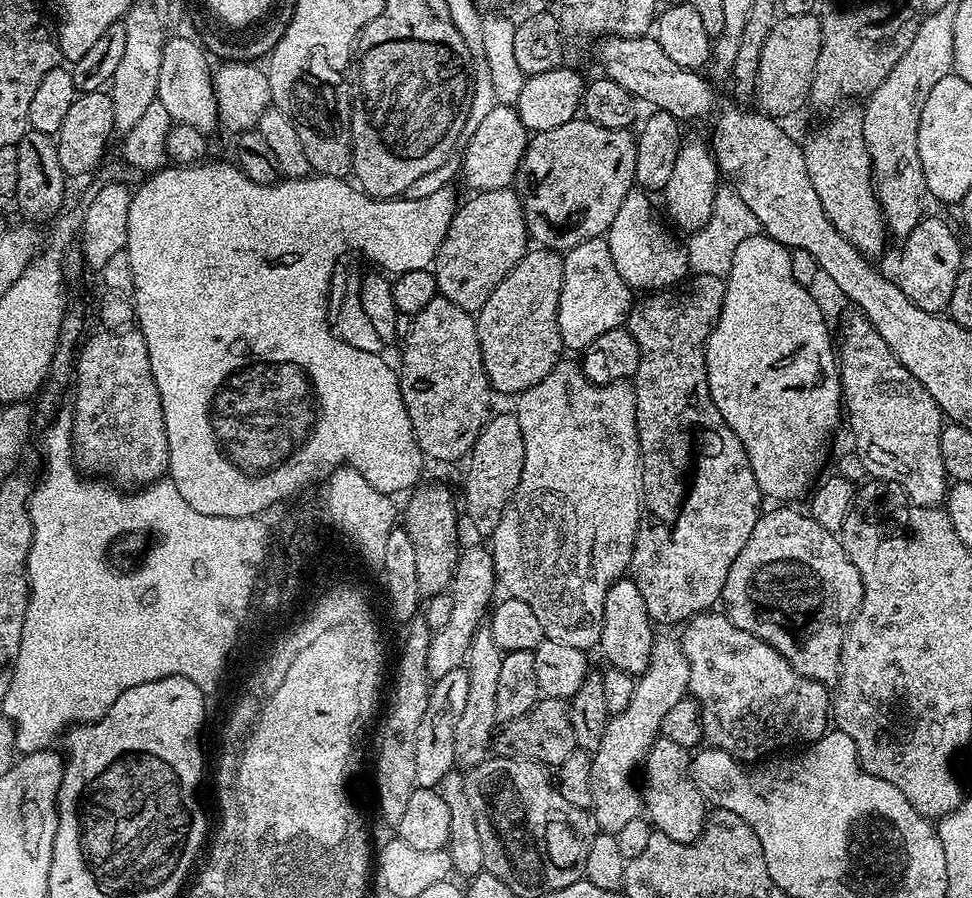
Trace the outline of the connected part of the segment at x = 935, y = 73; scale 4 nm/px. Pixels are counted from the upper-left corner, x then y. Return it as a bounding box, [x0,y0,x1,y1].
[862,7,954,238]

